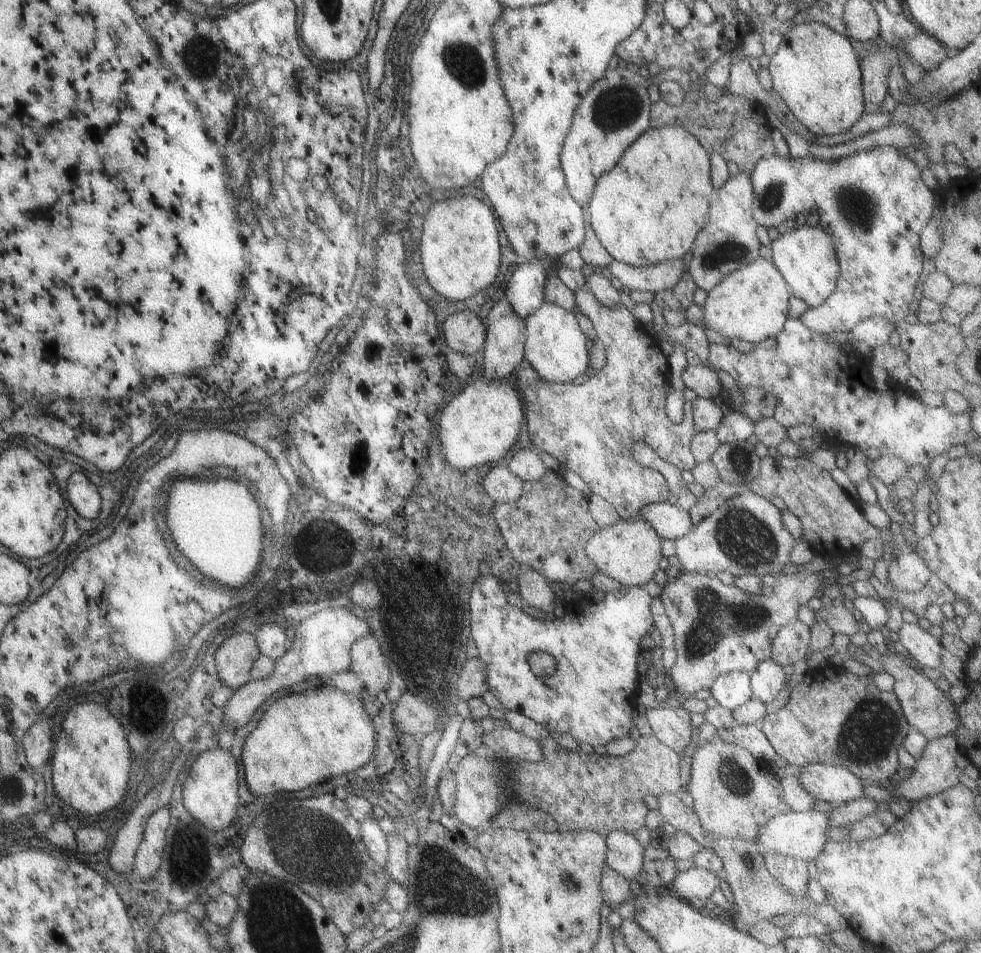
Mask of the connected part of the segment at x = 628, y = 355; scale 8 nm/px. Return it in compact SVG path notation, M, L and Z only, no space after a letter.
M584 287L573 292L573 298L575 303L573 312L579 312L591 321L596 339L604 346L605 364L599 370L590 373L589 380L585 380L579 386L573 386L571 382L567 384L543 382L535 377L534 370L525 359L522 359L515 372L517 382L519 382L520 399L524 403L525 428L527 428L532 448L539 448L551 454L561 464L565 464L569 470L573 470L587 484L590 494L609 502L621 519L635 517L642 506L647 503L667 501L670 492L663 475L656 469L641 466L633 458L629 458L627 454L629 444L619 446L619 438L637 438L637 442L643 442L649 446L662 461L675 466L680 471L690 471L696 463L689 448L689 441L696 433L692 421L692 402L689 400L684 402L683 420L679 424L669 422L665 414L665 406L663 406L668 386L669 367L667 358L659 350L660 340L650 335L644 324L635 320L621 304L617 304L615 308L607 308L599 304L593 298L593 294L587 292Z

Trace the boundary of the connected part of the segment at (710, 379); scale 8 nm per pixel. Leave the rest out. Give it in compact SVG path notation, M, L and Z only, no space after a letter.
M700 364L687 365L681 372L683 386L693 390L699 398L720 401L724 397L717 371Z

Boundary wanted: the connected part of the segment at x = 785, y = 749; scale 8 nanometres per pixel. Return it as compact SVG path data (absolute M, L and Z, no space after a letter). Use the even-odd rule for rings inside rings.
M825 664L821 667L816 667L815 669L807 668L803 674L803 680L798 684L795 684L791 690L789 690L789 696L787 696L787 702L779 708L779 710L768 710L763 718L759 720L759 727L763 736L767 738L767 742L771 744L771 748L777 754L777 757L783 758L789 764L795 764L795 766L801 767L811 763L825 763L832 764L833 766L841 766L845 770L849 770L851 774L854 774L859 778L859 780L867 781L870 783L879 782L879 780L885 780L885 778L895 777L895 770L898 764L898 756L896 750L899 748L899 745L902 743L905 734L908 731L908 724L901 714L901 708L895 700L892 691L880 691L875 688L873 680L870 675L854 675L849 671L842 670L841 667L835 665Z

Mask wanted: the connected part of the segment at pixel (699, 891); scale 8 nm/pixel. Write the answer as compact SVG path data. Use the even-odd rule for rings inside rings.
M691 867L685 872L677 872L666 889L688 903L693 897L705 901L718 888L719 877L713 872Z

